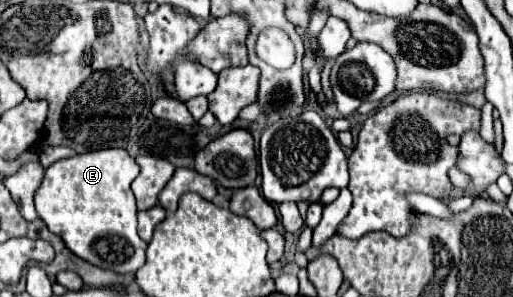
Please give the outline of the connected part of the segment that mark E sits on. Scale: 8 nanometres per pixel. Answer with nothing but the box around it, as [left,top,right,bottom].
[35,149,147,273]

